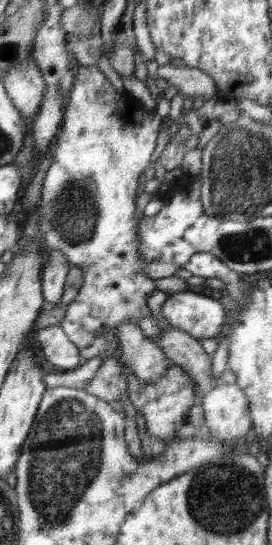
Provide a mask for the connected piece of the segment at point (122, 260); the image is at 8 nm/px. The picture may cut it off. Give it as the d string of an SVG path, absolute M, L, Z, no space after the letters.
M74 66L74 70L74 86L66 97L62 124L56 138L57 147L42 184L42 197L36 212L46 249L62 251L70 267L78 266L83 270L83 285L74 301L67 306L59 327L79 348L80 356L86 360L101 356L106 361L119 348L118 338L114 336L115 328L123 322L137 324L138 318L144 319L151 314L147 300L156 290L156 283L143 271L146 262L139 258L137 230L142 218L135 215L136 188L140 184L140 174L152 165L150 158L156 148L162 117L125 91L118 94L97 66Z

